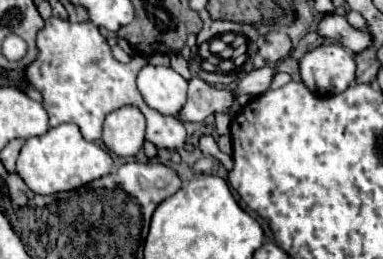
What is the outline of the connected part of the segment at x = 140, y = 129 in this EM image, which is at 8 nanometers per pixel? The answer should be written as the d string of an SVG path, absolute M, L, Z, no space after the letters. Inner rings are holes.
M120 107L104 121L102 141L118 157L134 157L144 145L144 115L136 107Z

